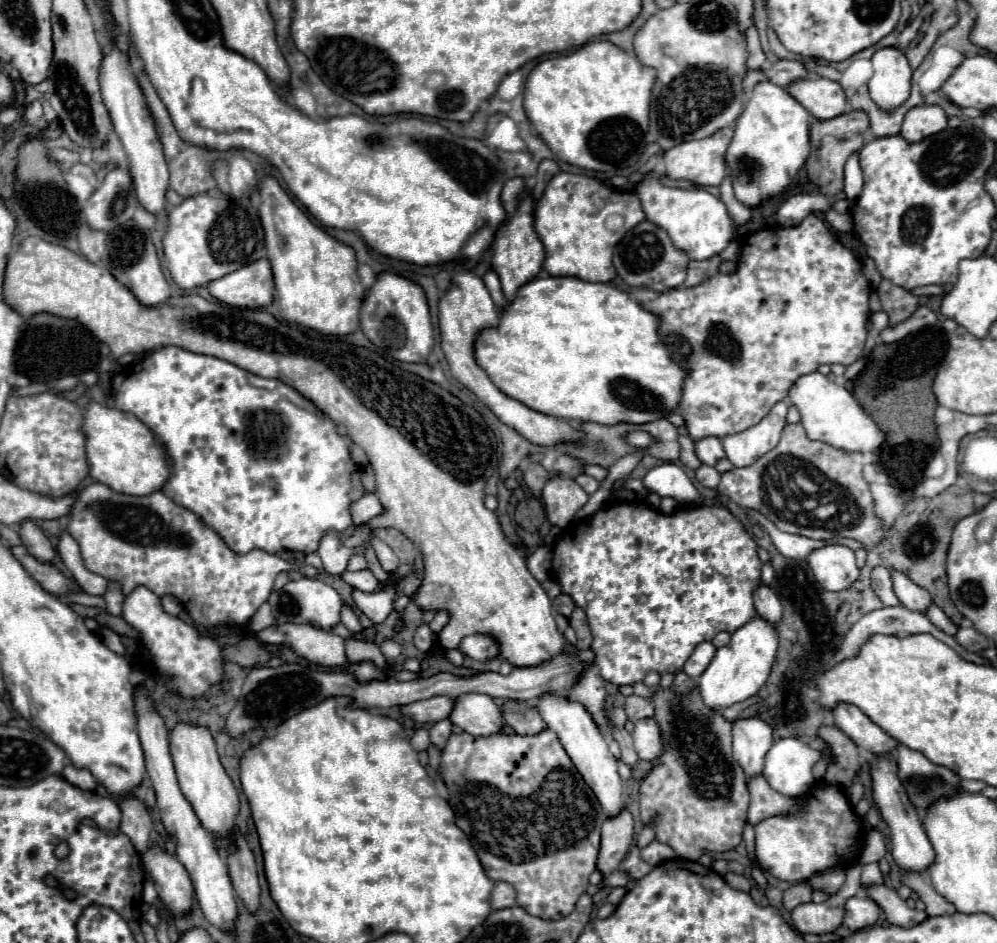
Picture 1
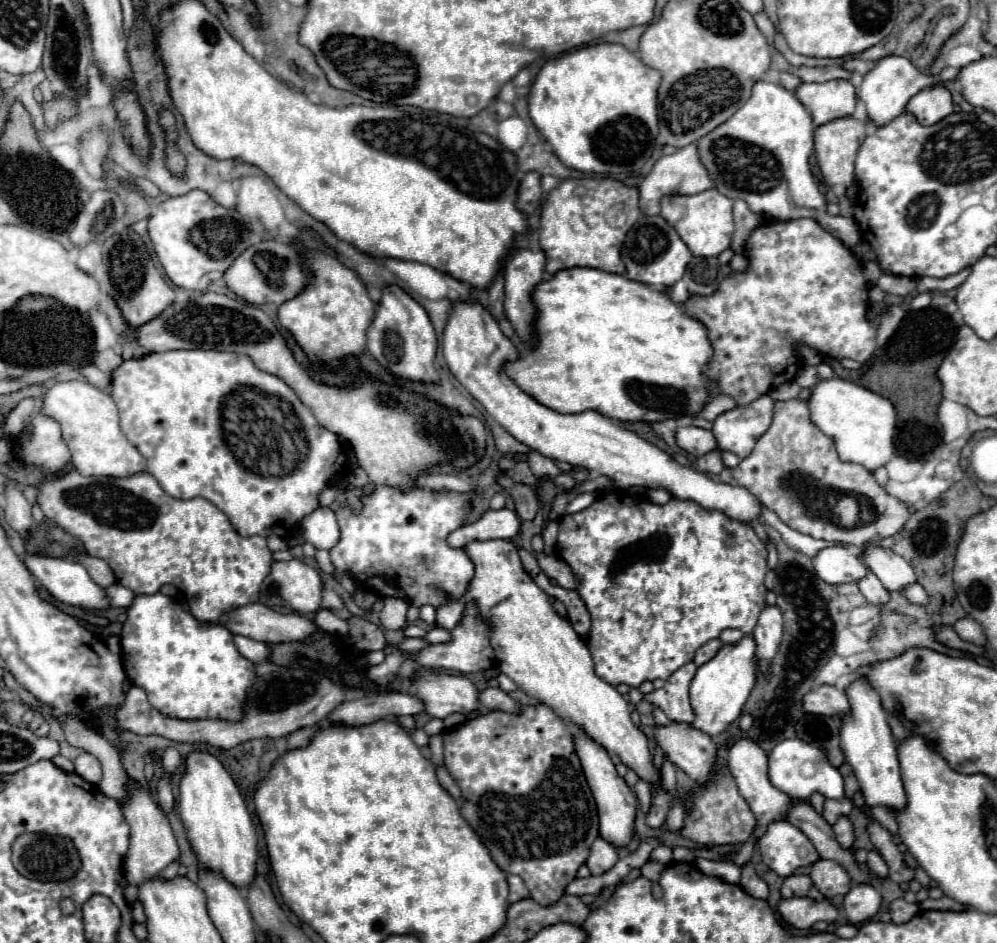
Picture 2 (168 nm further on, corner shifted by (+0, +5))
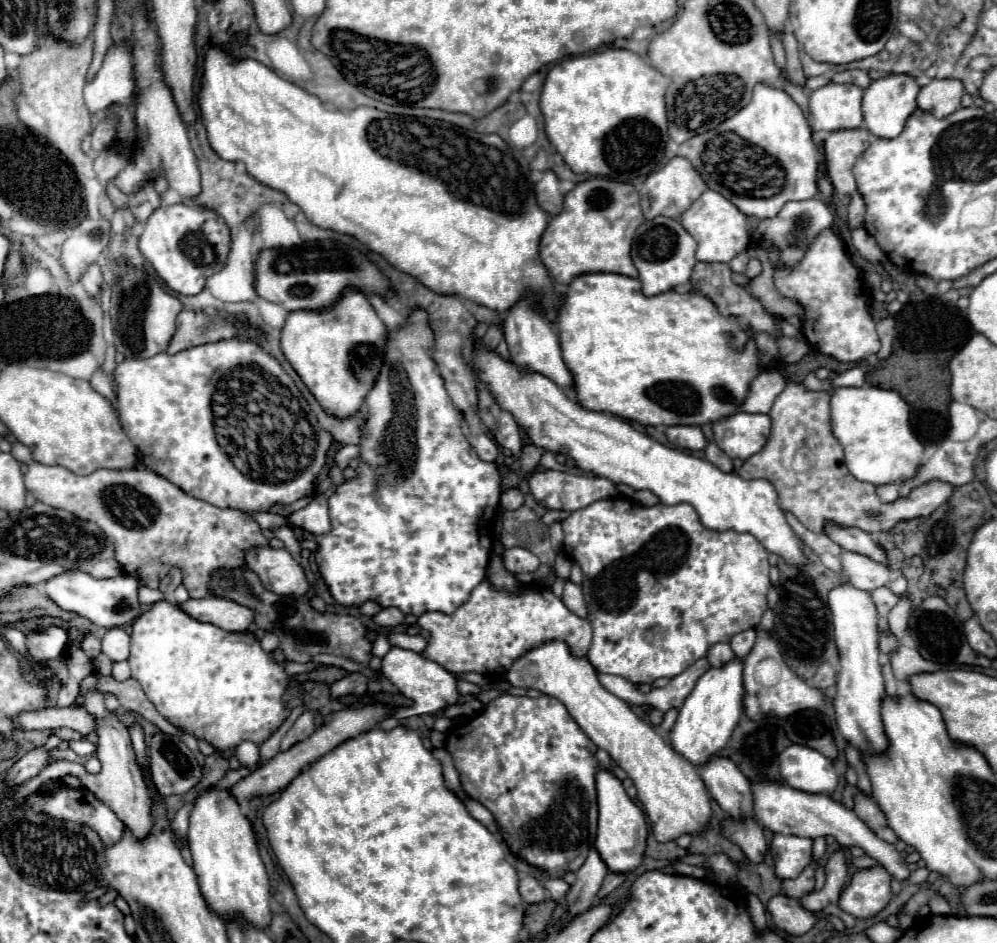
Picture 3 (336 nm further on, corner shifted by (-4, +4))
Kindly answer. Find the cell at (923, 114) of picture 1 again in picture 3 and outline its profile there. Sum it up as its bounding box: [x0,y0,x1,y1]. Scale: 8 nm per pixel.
[917,79,965,117]

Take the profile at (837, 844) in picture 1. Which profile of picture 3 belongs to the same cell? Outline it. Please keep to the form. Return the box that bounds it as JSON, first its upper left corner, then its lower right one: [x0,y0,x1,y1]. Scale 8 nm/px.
[771,835,811,879]

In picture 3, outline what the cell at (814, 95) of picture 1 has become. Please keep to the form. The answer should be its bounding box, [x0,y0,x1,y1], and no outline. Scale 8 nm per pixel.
[809,83,863,131]

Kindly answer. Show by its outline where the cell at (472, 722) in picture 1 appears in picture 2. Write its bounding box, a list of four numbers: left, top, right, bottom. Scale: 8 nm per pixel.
[413,672,479,718]

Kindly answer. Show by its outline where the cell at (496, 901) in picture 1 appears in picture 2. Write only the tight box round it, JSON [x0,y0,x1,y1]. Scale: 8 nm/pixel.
[507,876,529,902]

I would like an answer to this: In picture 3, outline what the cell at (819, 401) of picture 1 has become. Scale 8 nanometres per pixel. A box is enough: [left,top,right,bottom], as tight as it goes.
[831,387,925,487]

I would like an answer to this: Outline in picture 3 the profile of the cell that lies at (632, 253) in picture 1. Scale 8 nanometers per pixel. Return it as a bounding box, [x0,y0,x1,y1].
[631,217,697,297]

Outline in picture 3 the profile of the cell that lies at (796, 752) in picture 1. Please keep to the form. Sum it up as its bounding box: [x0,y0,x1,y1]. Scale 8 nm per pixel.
[779,745,837,793]

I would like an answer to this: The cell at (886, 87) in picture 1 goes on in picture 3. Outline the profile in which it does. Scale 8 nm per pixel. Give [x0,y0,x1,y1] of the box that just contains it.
[863,75,919,139]

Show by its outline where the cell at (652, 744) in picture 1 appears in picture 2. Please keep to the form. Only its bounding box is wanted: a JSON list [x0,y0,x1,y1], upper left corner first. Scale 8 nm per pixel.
[653,722,717,784]

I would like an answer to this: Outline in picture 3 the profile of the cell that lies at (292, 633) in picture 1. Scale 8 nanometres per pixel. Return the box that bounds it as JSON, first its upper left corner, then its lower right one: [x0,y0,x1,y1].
[175,597,253,631]

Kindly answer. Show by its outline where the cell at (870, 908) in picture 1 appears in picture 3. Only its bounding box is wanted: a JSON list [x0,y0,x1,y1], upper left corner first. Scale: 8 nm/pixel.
[839,867,891,919]

